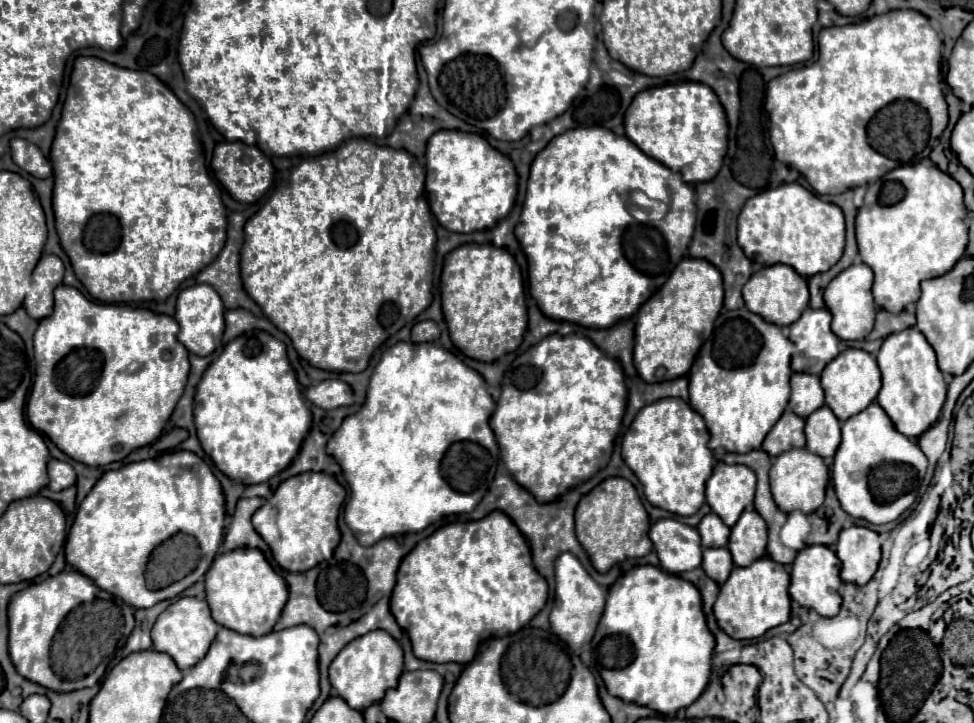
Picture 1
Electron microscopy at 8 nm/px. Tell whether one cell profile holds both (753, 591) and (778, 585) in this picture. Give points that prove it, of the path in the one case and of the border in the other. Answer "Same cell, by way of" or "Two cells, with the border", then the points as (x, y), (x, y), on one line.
Same cell, by way of (762, 593)

